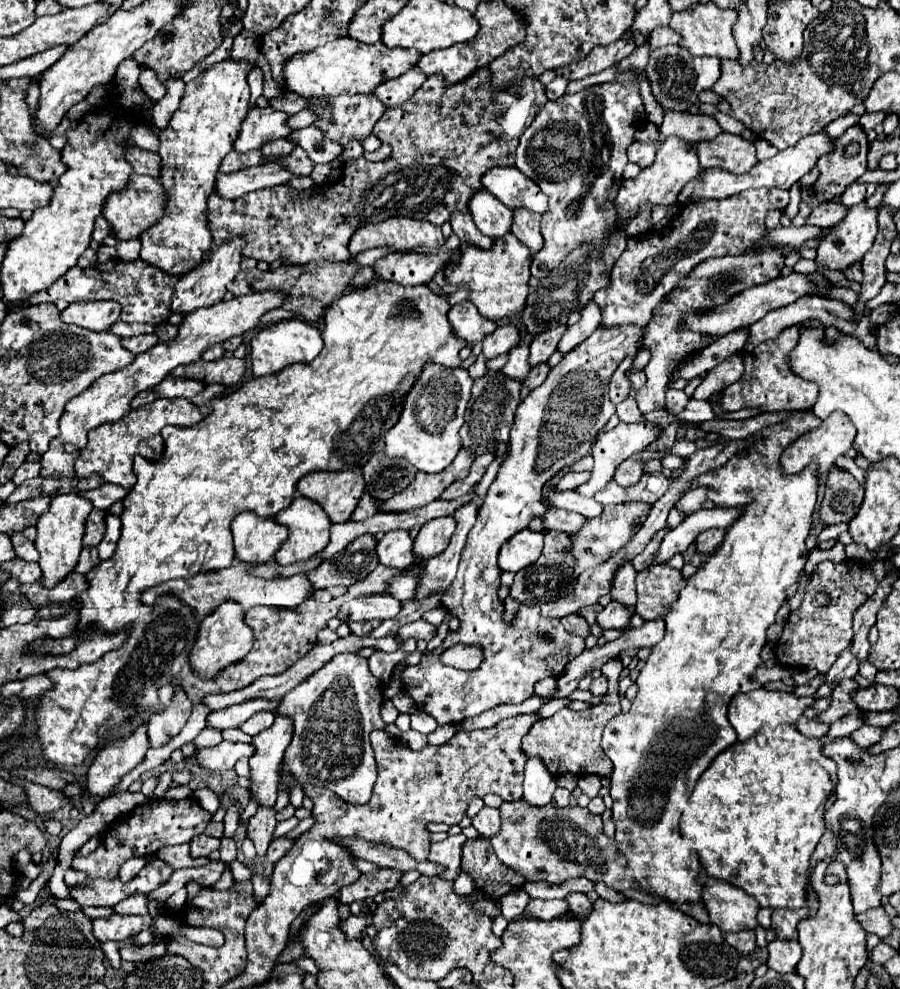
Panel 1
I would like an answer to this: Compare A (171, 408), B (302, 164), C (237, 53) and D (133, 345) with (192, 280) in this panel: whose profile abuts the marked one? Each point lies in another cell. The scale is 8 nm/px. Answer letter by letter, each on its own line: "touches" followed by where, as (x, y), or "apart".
A: apart
B: apart
C: apart
D: apart

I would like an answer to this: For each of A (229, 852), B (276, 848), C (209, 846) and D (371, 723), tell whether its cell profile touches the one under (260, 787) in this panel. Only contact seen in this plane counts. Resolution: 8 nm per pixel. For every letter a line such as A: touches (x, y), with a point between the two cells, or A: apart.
A: apart
B: apart
C: apart
D: touches (289, 742)

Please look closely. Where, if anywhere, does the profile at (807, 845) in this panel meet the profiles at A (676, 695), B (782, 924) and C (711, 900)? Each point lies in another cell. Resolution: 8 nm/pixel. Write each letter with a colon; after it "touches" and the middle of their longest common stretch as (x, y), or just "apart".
A: touches (686, 804)
B: touches (789, 908)
C: touches (733, 885)

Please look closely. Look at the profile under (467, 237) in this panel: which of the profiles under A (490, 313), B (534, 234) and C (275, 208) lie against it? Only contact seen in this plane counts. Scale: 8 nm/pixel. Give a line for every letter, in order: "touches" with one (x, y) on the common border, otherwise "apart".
A: touches (478, 247)
B: apart
C: touches (457, 211)

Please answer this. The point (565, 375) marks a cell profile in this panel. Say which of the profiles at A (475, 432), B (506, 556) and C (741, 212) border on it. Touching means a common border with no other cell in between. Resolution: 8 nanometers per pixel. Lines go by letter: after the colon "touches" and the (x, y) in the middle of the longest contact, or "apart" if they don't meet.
A: touches (513, 417)
B: touches (502, 546)
C: touches (621, 326)

